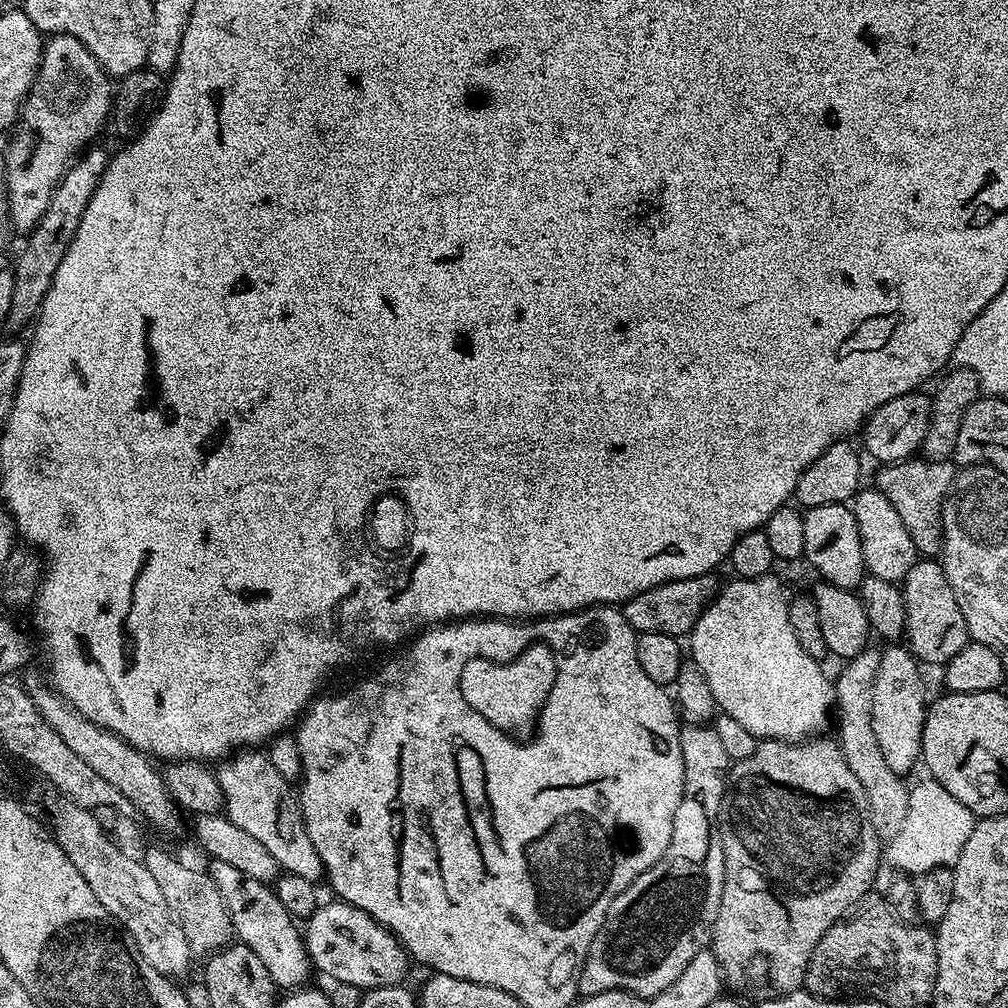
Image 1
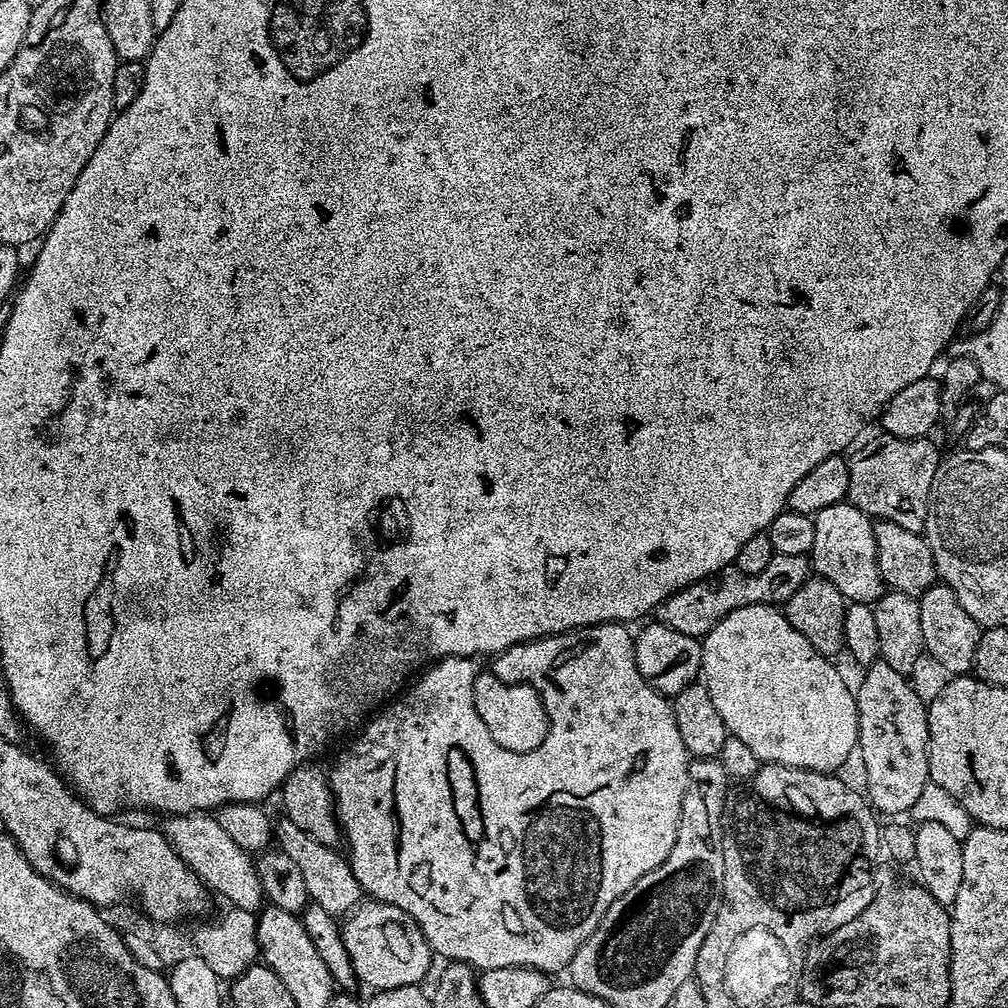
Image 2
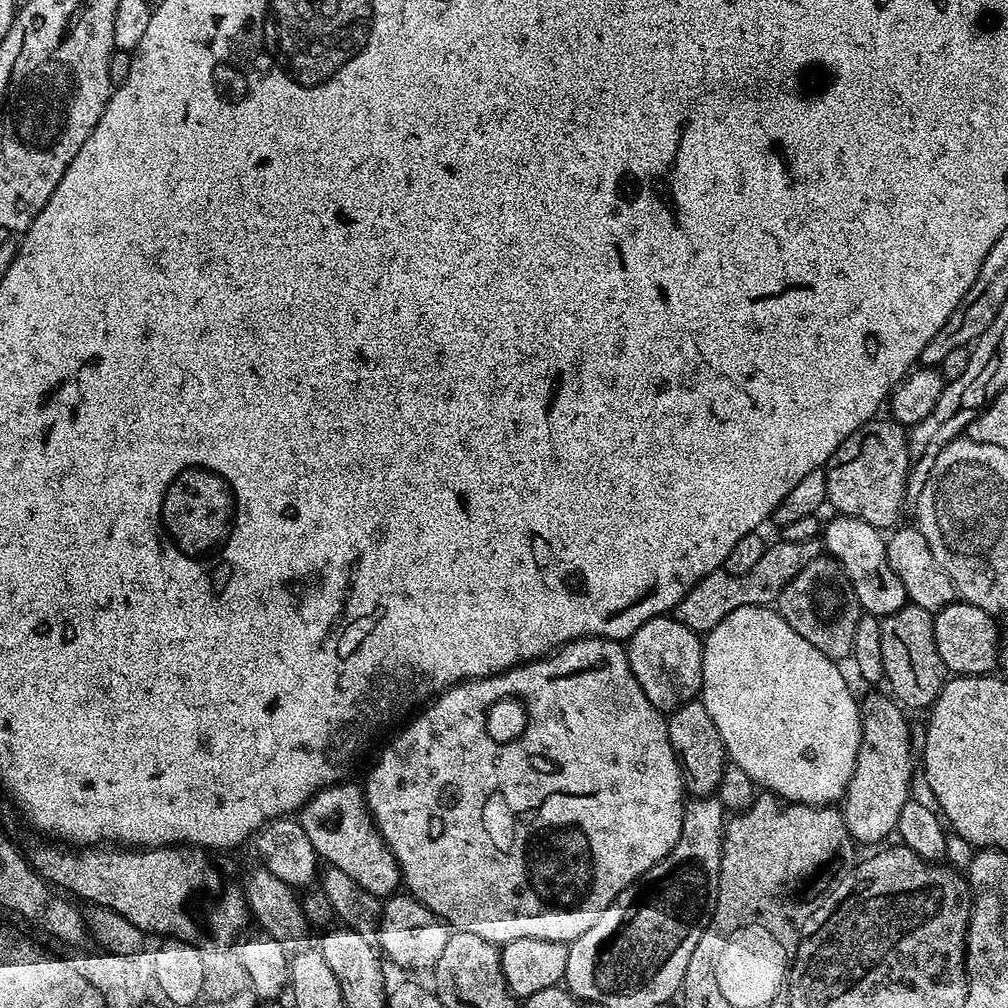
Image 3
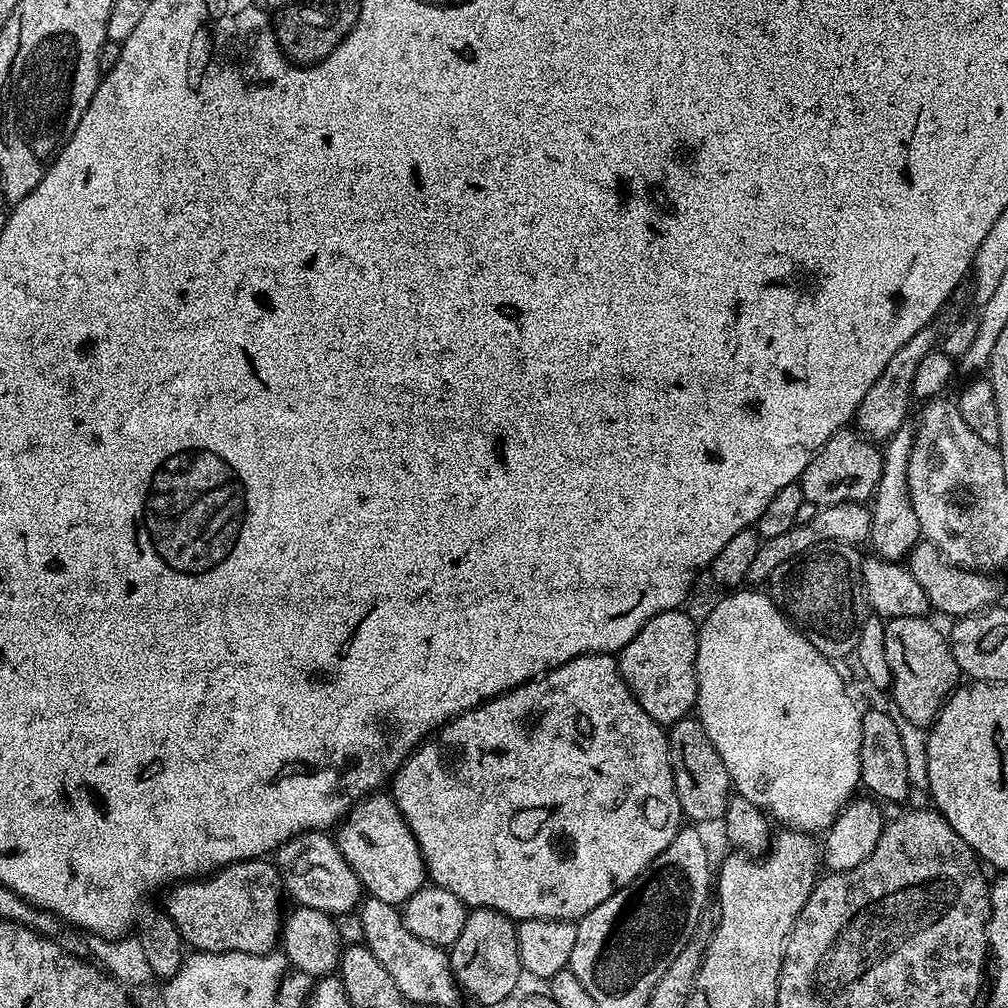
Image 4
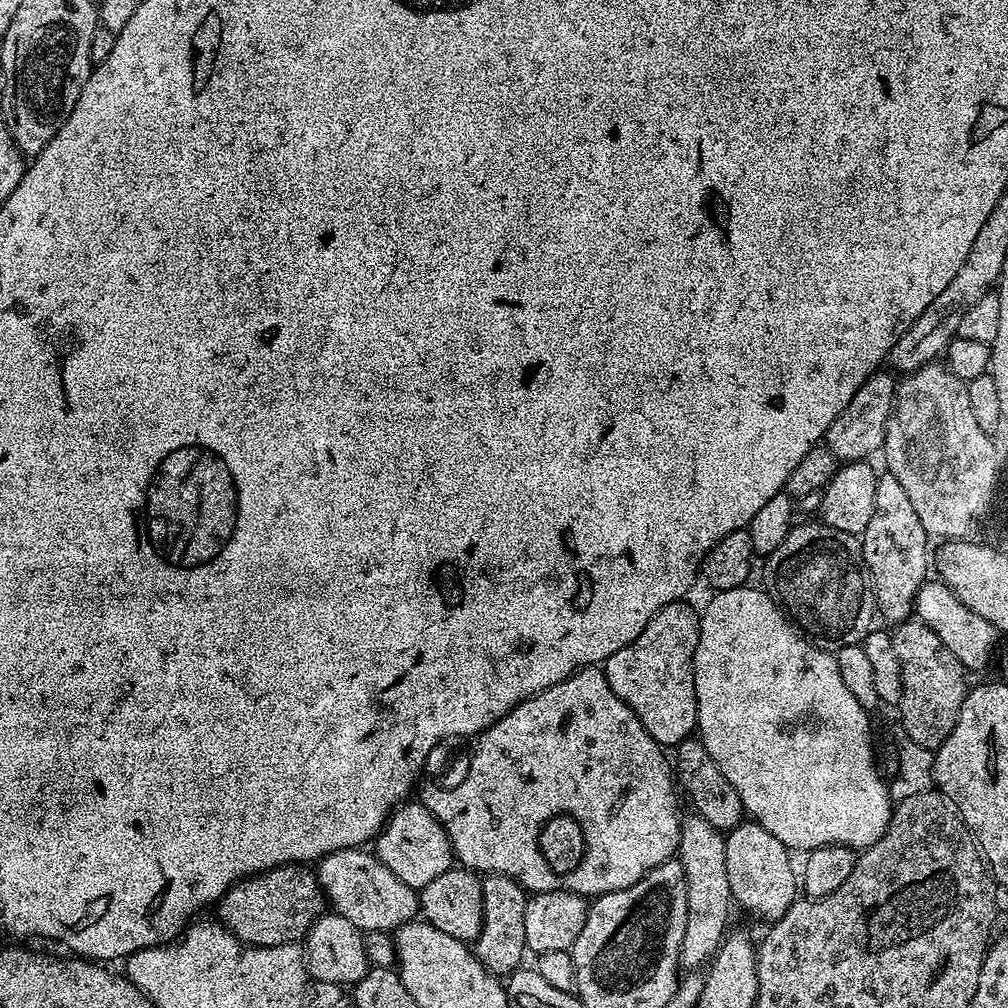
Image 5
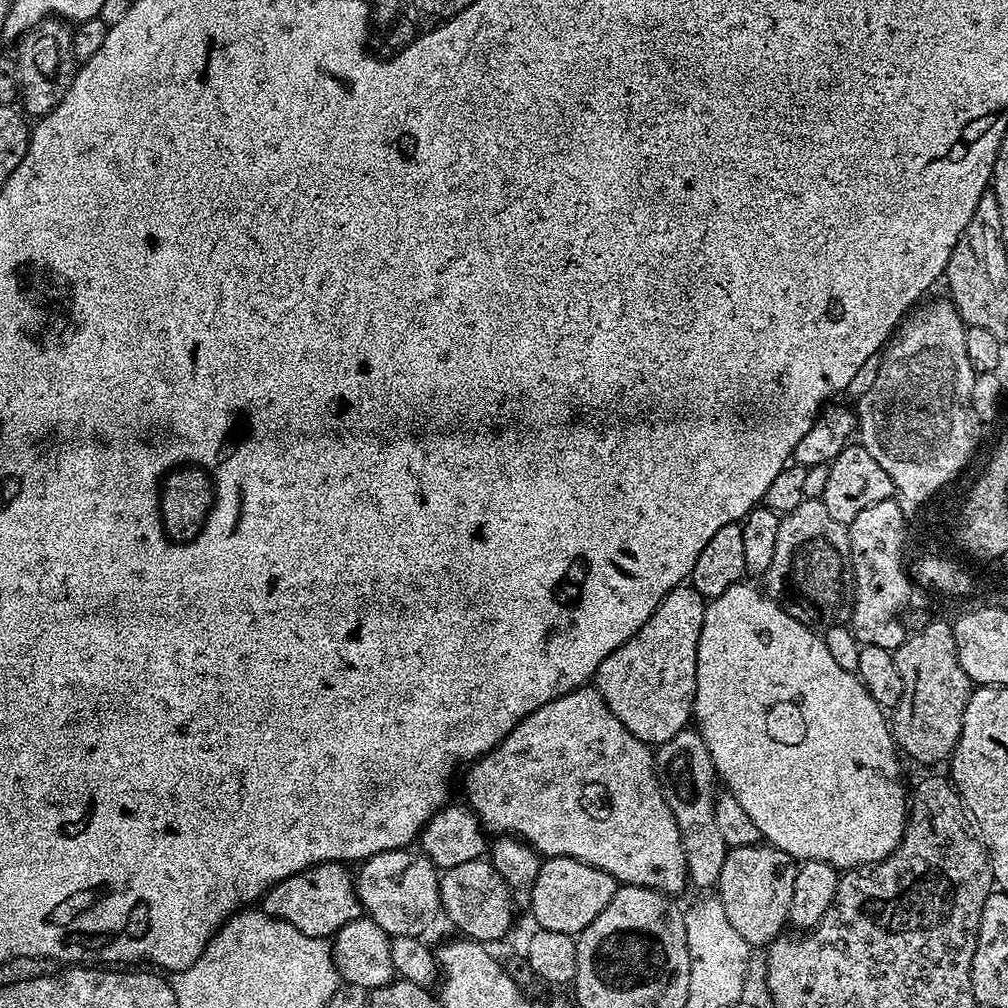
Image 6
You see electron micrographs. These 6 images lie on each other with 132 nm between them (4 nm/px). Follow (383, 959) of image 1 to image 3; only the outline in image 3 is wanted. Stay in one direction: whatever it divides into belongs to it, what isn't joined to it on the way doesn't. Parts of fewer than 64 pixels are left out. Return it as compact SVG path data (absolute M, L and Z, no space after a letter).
M393 894L383 901L382 915L378 925L378 948L389 961L393 960L400 968L428 968L431 969L438 962L442 950L450 935L449 925L445 924L439 916L435 916L422 902L418 902L410 894Z

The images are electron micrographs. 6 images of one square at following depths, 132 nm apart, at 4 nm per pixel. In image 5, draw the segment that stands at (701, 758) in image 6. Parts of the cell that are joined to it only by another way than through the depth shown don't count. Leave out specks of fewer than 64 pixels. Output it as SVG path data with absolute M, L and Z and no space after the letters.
M688 814L681 819L678 859L686 874L686 934L682 934L680 966L684 970L703 969L720 949L730 928L728 911L734 908L734 901L730 878L726 878L724 838L725 833L710 826L706 818Z

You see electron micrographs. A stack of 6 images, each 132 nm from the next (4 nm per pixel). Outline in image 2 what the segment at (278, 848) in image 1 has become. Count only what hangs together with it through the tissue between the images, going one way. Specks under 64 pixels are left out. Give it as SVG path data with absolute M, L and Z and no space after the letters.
M286 818L281 819L281 824L279 822L275 825L274 840L279 851L290 854L291 860L298 866L302 879L306 882L311 903L322 906L322 910L326 910L337 918L347 917L348 913L361 903L362 893L358 878L354 878L352 865L341 853L339 856L336 848L326 846L322 842L314 842L310 834L306 834L304 830L298 830L298 826L294 826L294 822Z

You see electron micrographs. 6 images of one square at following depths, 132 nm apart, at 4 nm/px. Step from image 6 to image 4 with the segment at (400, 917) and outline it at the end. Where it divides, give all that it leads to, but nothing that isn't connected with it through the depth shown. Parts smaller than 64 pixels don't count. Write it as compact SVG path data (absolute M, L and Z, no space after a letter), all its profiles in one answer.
M327 831L303 832L294 838L290 838L274 853L276 869L280 871L280 881L284 883L284 891L289 897L296 899L295 903L302 908L313 908L327 912L335 918L347 912L356 912L362 900L360 880L354 874L354 870L342 858L335 839Z

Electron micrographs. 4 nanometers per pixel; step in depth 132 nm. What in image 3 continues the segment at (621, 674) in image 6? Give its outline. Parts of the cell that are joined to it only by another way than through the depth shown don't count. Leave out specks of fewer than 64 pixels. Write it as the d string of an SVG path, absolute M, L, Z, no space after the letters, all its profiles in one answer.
M668 614L655 616L631 636L626 644L626 651L630 670L634 678L638 678L638 686L642 686L642 694L650 698L659 712L671 714L701 695L704 686L704 645L698 633L686 627L681 620Z

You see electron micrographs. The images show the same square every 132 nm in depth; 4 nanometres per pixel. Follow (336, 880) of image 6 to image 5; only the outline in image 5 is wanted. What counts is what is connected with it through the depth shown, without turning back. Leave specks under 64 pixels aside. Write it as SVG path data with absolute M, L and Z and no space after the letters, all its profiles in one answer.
M297 862L268 868L257 876L239 880L218 901L219 908L219 923L230 929L243 944L269 948L303 941L312 929L313 922L325 915L326 897L320 889L315 871Z

